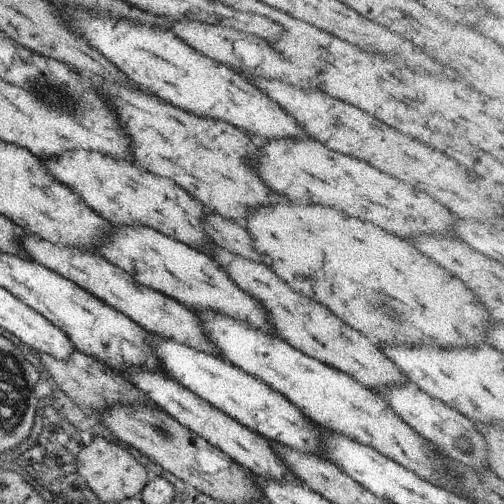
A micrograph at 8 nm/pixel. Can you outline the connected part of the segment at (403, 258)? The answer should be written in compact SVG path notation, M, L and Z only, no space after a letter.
M281 199L277 204L251 209L247 216L247 232L260 256L260 262L269 267L277 278L287 283L291 290L327 307L332 315L365 335L377 347L405 345L461 349L485 342L485 330L489 322L493 324L487 310L481 308L479 300L471 294L471 290L467 290L455 276L447 274L443 268L439 268L431 258L423 256L411 244L386 233L369 221L349 218L334 208L315 204L287 206L283 202L287 201Z

